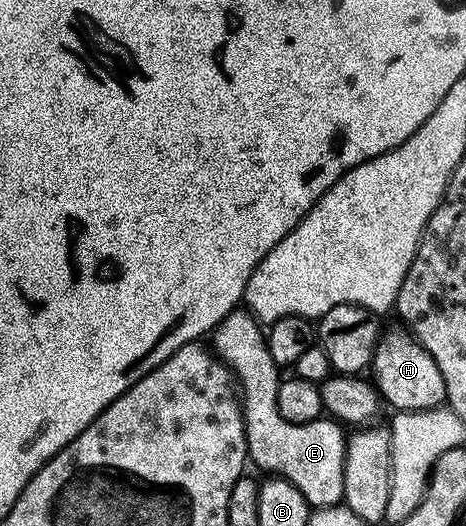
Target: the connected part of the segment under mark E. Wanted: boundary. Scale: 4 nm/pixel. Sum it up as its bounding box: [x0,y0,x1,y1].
[211,307,346,507]

